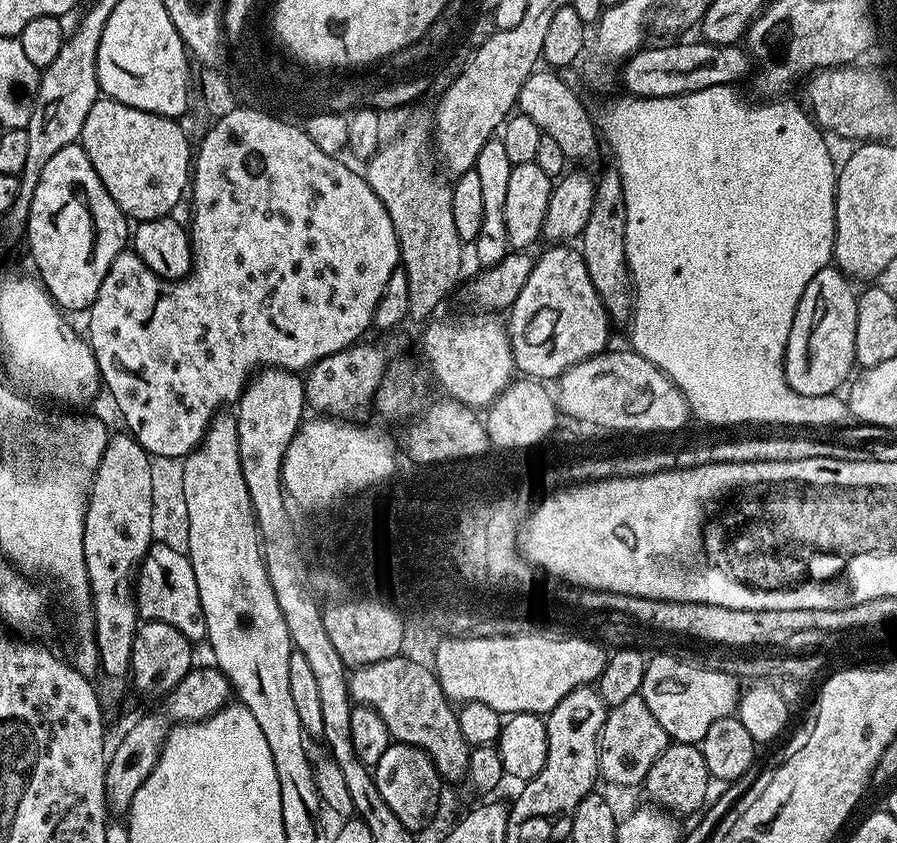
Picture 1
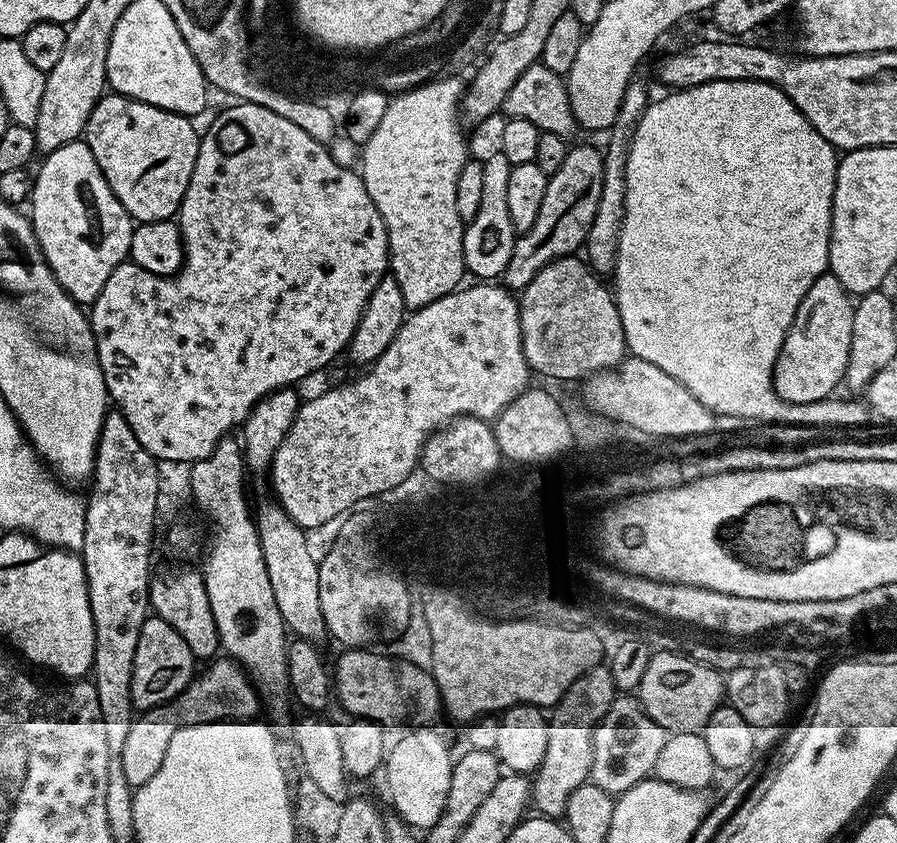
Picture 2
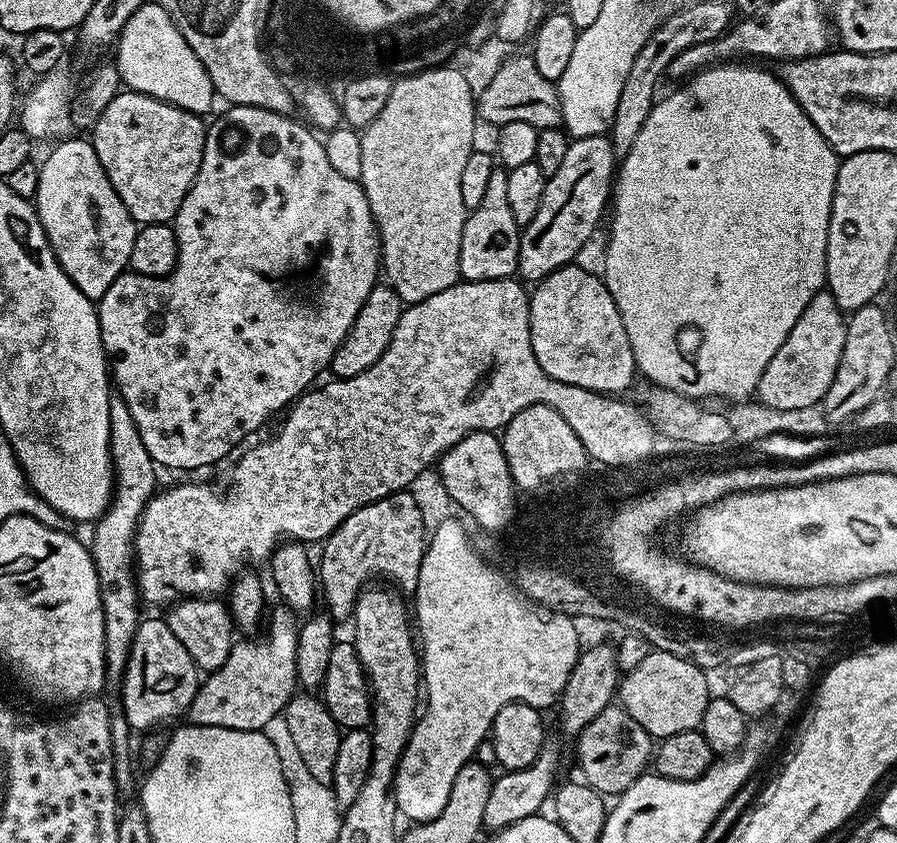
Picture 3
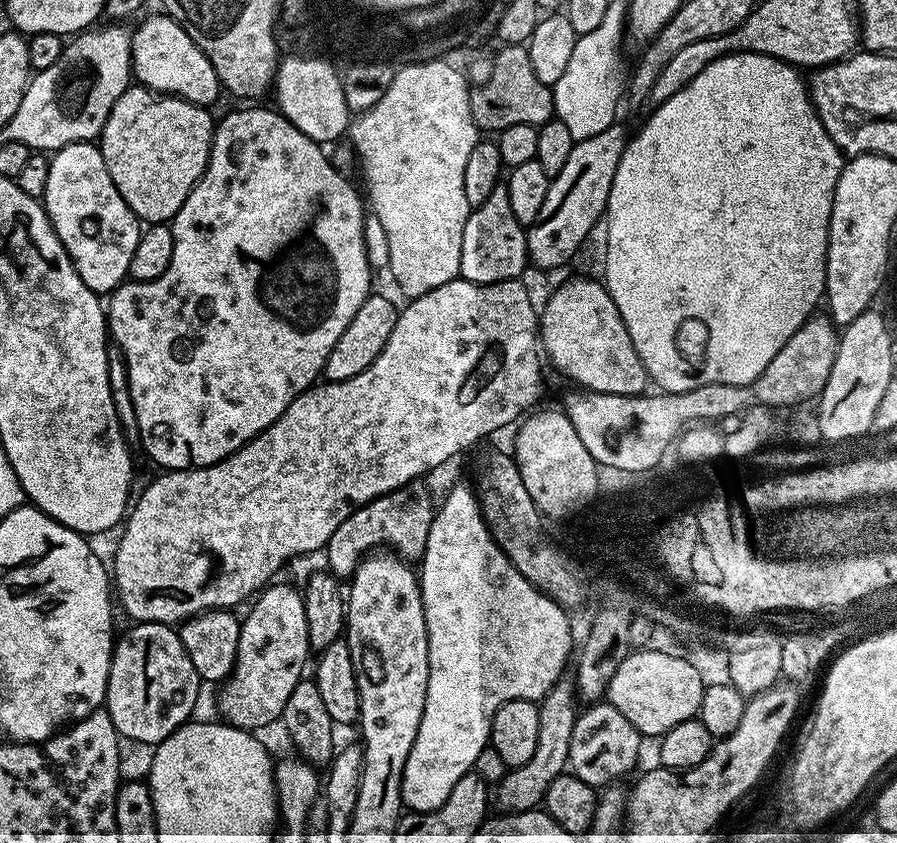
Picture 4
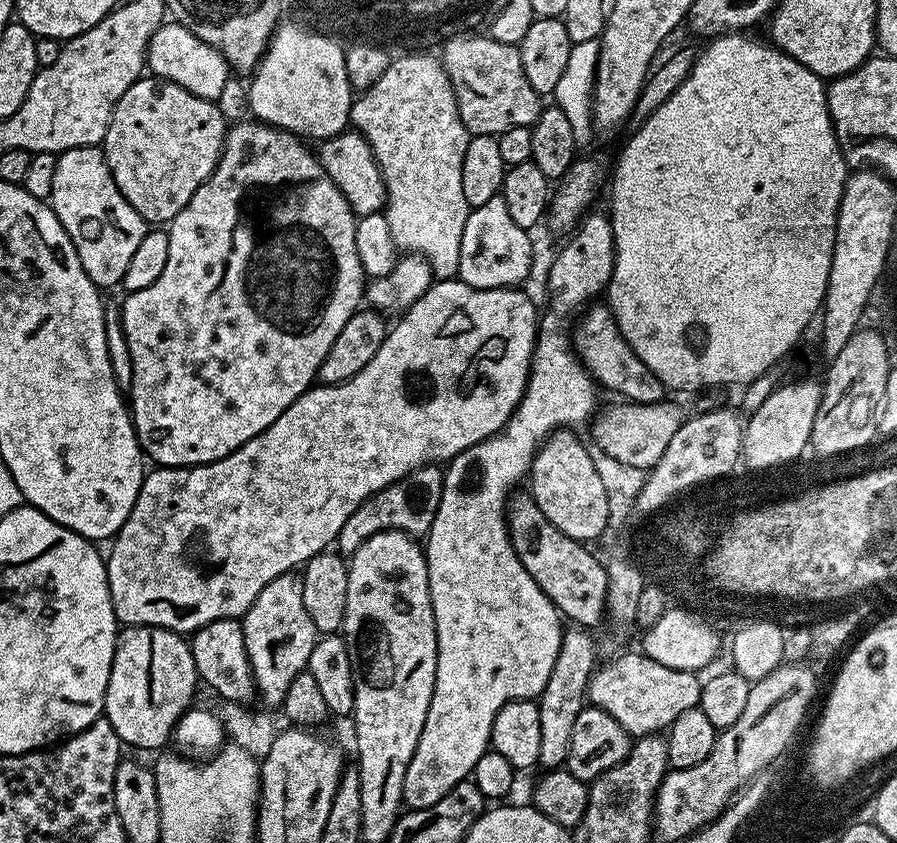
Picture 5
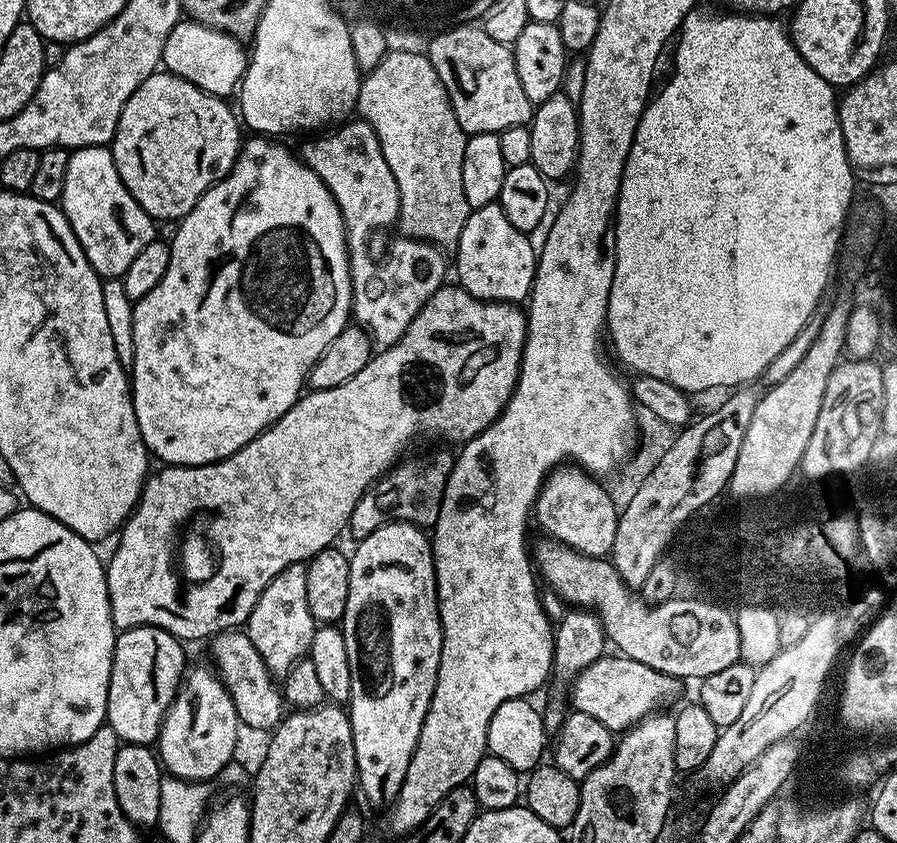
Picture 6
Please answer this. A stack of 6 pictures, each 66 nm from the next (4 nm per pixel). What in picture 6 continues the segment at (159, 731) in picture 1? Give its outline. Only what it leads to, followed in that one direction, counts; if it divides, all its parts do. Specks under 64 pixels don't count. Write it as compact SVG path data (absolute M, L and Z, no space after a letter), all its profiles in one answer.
M291 564L268 583L266 590L262 590L248 619L246 631L273 677L283 678L294 662L307 657L317 627L316 619L310 614L310 605L306 602L306 567L304 564Z

